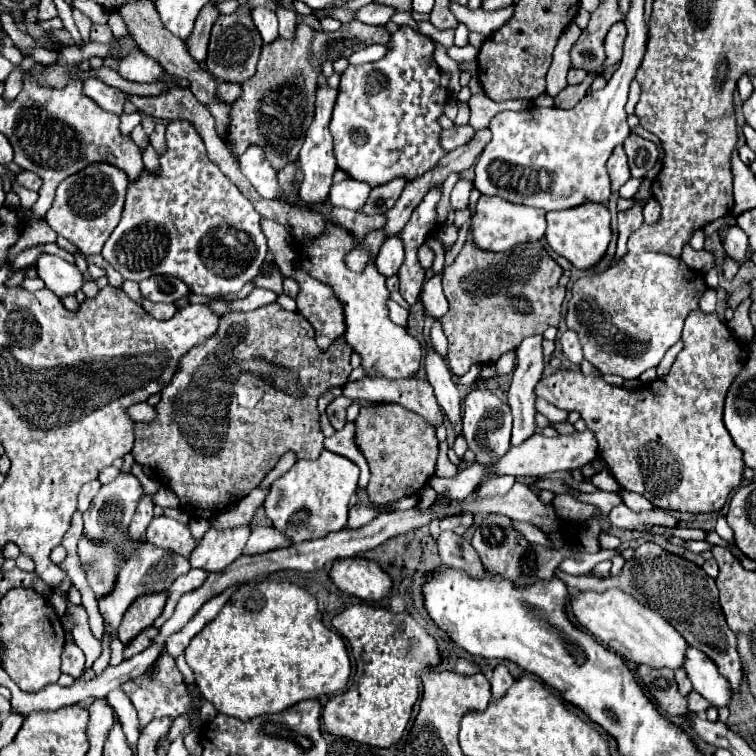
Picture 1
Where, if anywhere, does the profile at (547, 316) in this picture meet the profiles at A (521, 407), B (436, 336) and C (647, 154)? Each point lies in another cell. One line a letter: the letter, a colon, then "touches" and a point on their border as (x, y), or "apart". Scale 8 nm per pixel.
A: touches (527, 337)
B: touches (445, 336)
C: apart

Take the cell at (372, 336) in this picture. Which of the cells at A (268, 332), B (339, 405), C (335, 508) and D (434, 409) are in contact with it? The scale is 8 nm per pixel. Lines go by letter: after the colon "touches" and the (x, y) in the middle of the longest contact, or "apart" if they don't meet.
A: touches (348, 342)
B: apart
C: apart
D: touches (390, 379)

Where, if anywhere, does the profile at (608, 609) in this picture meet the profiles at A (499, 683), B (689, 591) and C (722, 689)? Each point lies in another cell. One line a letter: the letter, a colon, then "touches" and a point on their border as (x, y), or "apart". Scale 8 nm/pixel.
A: apart
B: touches (641, 604)
C: touches (686, 656)

